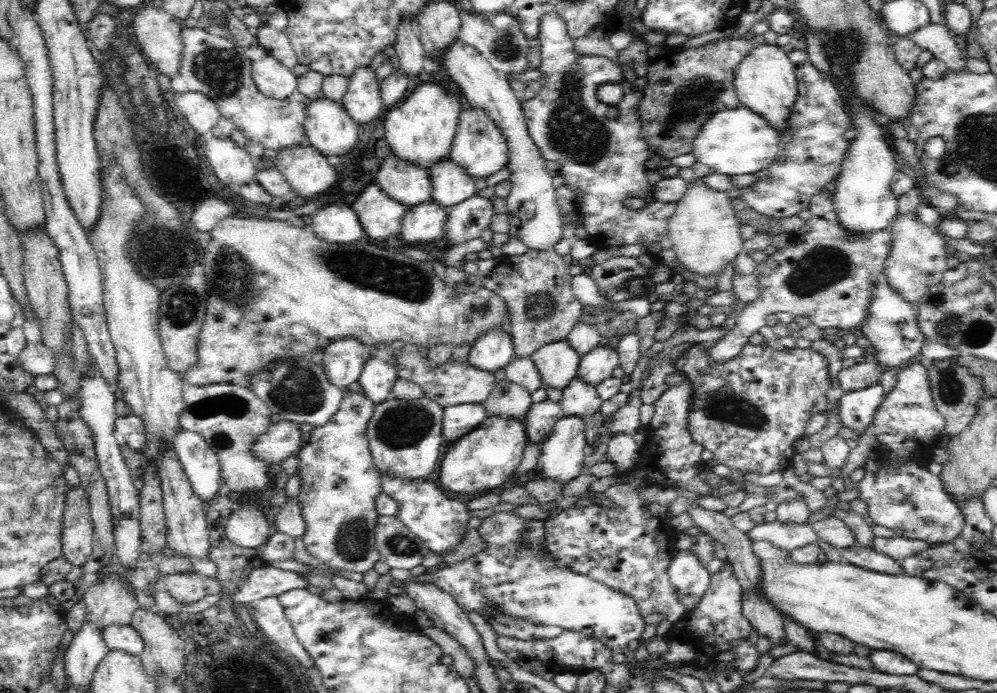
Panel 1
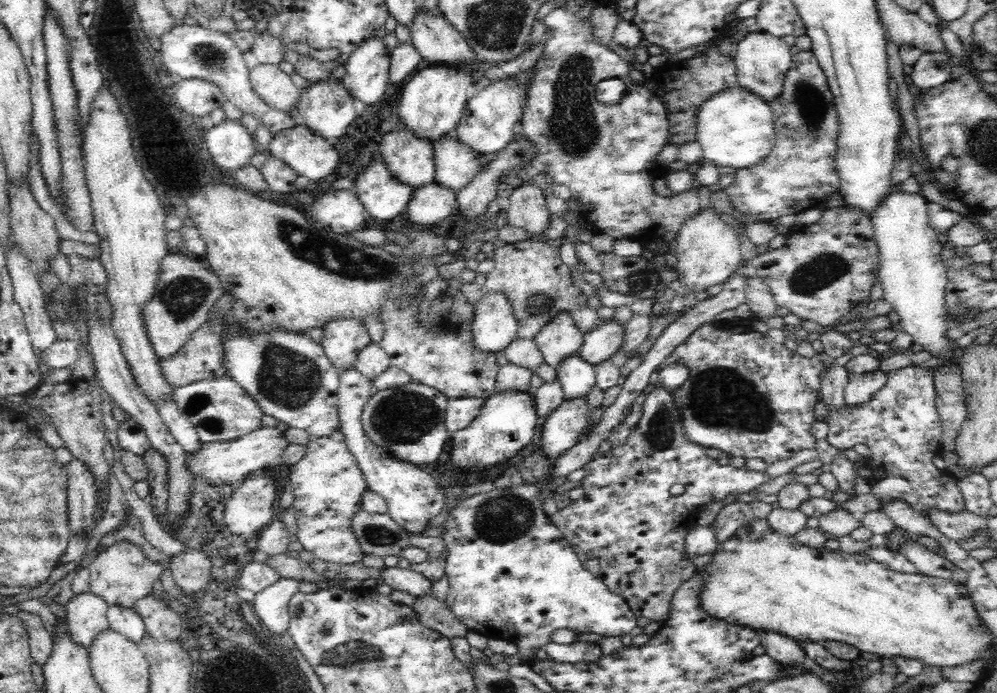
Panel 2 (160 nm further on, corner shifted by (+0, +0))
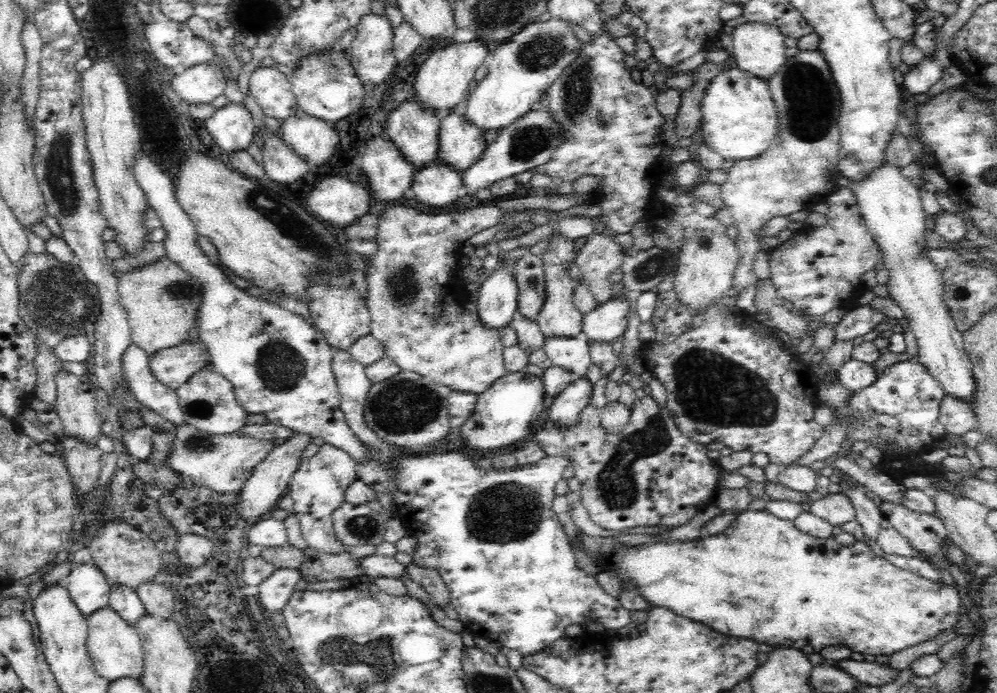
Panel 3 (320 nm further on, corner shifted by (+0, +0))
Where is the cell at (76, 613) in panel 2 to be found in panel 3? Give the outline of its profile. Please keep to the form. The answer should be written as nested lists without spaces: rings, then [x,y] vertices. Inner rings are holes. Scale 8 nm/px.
[[[92,562],[73,564],[70,573],[60,581],[86,618],[109,604],[111,586]]]

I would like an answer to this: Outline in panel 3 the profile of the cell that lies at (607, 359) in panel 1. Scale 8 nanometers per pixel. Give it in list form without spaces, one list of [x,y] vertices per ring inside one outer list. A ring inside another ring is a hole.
[[[627,292],[610,302],[604,302],[596,310],[584,316],[582,334],[588,341],[600,341],[612,344],[620,338],[628,324],[631,303]]]

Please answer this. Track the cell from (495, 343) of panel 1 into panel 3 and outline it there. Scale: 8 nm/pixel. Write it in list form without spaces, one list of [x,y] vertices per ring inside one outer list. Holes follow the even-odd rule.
[[[505,254],[496,270],[480,285],[477,311],[480,321],[492,329],[509,325],[518,305],[519,289],[514,279],[515,269]]]

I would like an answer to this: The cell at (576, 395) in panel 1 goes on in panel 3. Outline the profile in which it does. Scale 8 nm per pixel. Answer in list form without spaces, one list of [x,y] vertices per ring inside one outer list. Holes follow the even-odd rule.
[[[582,332],[572,337],[548,337],[545,338],[543,350],[555,366],[560,366],[573,374],[570,380],[576,381],[584,378],[592,364],[589,353],[588,340]]]

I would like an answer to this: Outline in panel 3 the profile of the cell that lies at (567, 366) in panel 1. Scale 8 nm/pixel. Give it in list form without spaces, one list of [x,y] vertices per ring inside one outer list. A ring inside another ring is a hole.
[[[557,229],[552,234],[552,240],[548,248],[544,251],[542,261],[544,261],[544,275],[546,281],[546,302],[544,308],[536,316],[536,322],[540,327],[540,332],[544,338],[548,337],[572,337],[578,336],[583,327],[583,314],[573,304],[573,294],[575,282],[570,278],[570,266],[575,263],[577,256],[574,242],[565,238]]]

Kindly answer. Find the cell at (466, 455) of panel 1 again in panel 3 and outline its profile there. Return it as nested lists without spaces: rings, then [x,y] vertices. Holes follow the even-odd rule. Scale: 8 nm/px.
[[[522,371],[516,374],[506,374],[486,392],[478,395],[475,412],[462,425],[462,436],[466,444],[474,450],[494,450],[494,448],[508,448],[510,444],[518,444],[532,432],[534,420],[544,410],[543,378]]]

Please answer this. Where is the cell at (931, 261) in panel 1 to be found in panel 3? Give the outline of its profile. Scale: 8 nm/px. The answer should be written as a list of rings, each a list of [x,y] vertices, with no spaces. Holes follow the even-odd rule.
[[[884,160],[883,165],[874,169],[863,181],[851,181],[848,186],[855,194],[856,202],[859,206],[860,214],[866,227],[877,246],[884,254],[884,264],[888,268],[888,290],[890,296],[898,302],[898,306],[904,311],[904,317],[908,320],[908,326],[917,340],[918,356],[917,363],[922,364],[928,373],[940,383],[943,391],[948,396],[955,396],[964,400],[966,404],[972,406],[973,396],[973,363],[969,361],[969,355],[964,349],[963,333],[955,325],[951,317],[946,302],[944,301],[944,279],[940,271],[936,269],[936,264],[926,257],[926,244],[924,244],[924,230],[926,230],[926,211],[924,211],[919,187],[910,183],[902,174],[901,168]]]

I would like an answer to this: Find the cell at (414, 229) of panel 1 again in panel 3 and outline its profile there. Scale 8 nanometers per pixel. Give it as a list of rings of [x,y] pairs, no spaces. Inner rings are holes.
[[[436,157],[431,165],[414,173],[411,196],[429,208],[444,208],[458,200],[462,193],[463,175]]]

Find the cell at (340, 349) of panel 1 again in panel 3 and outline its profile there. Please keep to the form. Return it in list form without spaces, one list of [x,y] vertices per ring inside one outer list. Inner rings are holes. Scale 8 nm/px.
[[[338,277],[335,281],[332,282],[332,286],[312,286],[312,290],[308,290],[308,296],[312,296],[308,309],[313,326],[321,330],[332,350],[347,351],[355,340],[369,333],[371,316],[358,290],[345,288],[351,286],[348,277]]]

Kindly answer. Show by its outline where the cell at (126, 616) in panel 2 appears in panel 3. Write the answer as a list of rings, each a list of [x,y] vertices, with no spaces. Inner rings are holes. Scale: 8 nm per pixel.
[[[112,585],[109,594],[109,605],[120,615],[128,625],[134,625],[143,614],[146,614],[144,603],[138,596],[137,589],[130,589],[124,585]]]

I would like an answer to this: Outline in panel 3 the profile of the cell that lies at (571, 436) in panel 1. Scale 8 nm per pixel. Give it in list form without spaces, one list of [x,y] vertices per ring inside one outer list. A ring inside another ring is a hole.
[[[586,376],[572,381],[549,407],[548,416],[552,424],[558,425],[560,429],[574,426],[578,422],[580,411],[590,405],[592,388],[594,385]]]

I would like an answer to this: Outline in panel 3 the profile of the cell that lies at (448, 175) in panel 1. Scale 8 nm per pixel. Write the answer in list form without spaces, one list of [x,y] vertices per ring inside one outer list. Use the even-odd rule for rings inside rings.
[[[462,105],[441,120],[439,137],[440,161],[460,174],[478,162],[487,147],[484,131],[464,120]]]

